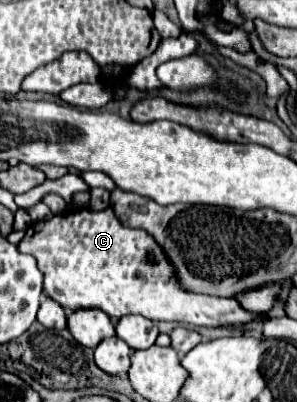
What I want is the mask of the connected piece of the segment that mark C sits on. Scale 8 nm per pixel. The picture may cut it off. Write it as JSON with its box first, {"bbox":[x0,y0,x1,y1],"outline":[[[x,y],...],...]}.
{"bbox":[18,207,268,327],"outline":[[[80,207],[64,215],[58,213],[48,221],[36,221],[26,229],[18,249],[36,257],[44,273],[46,295],[56,299],[66,311],[96,307],[116,319],[134,313],[152,321],[176,321],[204,327],[242,325],[268,319],[266,313],[244,309],[236,297],[198,295],[182,289],[170,257],[156,239],[144,229],[122,227],[112,207],[102,211]]]}

